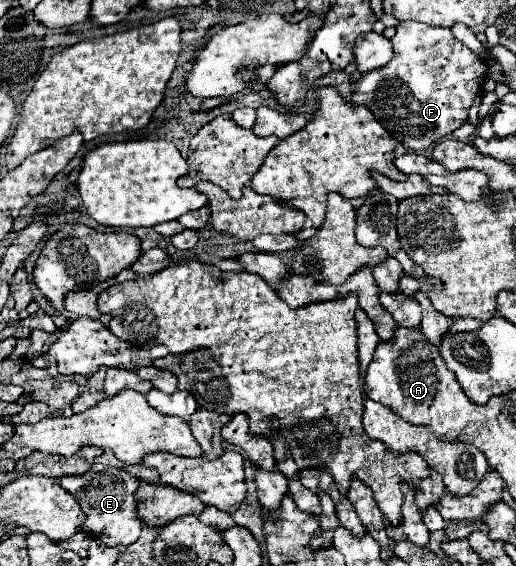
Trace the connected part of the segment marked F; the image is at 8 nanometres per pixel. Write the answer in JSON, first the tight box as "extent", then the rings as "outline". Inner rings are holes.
{"extent":[353,20,487,152],"outline":[[[417,20],[401,22],[391,42],[395,56],[377,72],[361,76],[353,92],[353,104],[367,106],[377,118],[377,122],[395,140],[399,140],[405,148],[419,152],[433,146],[465,122],[475,94],[481,92],[481,86],[487,80],[487,64],[481,58],[477,58],[467,46],[463,46],[449,28],[427,26]]]}

